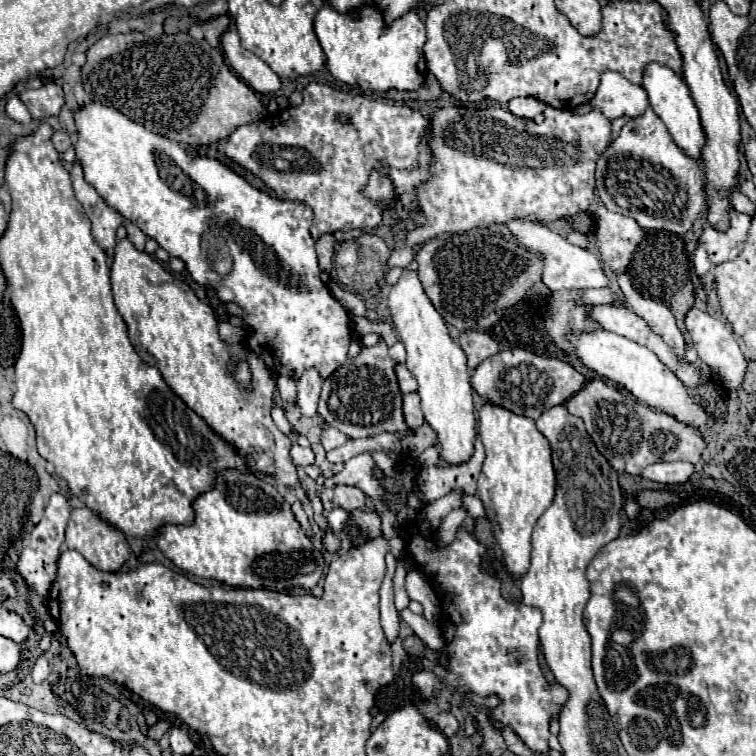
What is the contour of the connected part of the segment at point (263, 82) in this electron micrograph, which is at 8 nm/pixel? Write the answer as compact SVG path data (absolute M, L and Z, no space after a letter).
M234 26L228 28L228 32L222 36L222 50L230 62L230 66L238 72L238 76L252 86L260 94L270 94L280 90L280 78L278 74L258 56L242 48L240 36Z

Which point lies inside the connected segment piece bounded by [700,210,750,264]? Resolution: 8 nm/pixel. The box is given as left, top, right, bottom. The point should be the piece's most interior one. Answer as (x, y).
(720, 246)

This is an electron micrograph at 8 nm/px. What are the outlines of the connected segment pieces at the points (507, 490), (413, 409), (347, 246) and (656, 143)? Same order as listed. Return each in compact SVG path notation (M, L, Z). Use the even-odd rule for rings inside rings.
M484 402L478 412L478 434L486 450L486 460L478 478L478 496L484 502L486 516L492 522L494 536L504 552L508 572L524 576L530 564L530 538L536 520L554 500L556 474L550 458L550 444L526 416L516 416L506 408Z
M416 392L404 396L404 418L412 430L416 430L424 424L424 414L420 410L420 396Z
M362 234L352 242L344 242L334 254L336 280L356 294L378 290L388 272L388 256L388 244L374 234Z
M652 108L644 116L628 120L620 130L620 136L602 152L596 162L596 192L608 210L632 216L642 228L648 230L668 230L682 234L692 228L694 220L700 216L704 206L704 178L700 164L688 158L672 140L664 122L654 114Z

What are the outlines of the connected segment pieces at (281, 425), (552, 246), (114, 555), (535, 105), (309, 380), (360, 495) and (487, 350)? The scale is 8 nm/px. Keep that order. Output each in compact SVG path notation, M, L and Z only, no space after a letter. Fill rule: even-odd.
M274 405L271 409L271 417L277 428L288 435L291 429L291 424L288 422L282 408Z
M510 220L506 224L506 228L516 236L516 240L526 246L532 252L540 252L544 256L544 274L542 274L542 282L552 290L564 290L564 288L604 288L608 286L608 276L602 268L600 258L580 246L570 244L566 238L562 238L560 234L552 232L548 226L540 224L540 222L528 222L528 220Z
M74 508L72 524L66 528L66 546L70 550L78 550L94 568L104 572L116 572L130 558L130 548L124 534L112 526L108 526L102 518L98 518L90 508Z
M520 96L520 98L512 98L508 104L508 110L516 116L522 118L534 118L536 114L540 114L544 110L544 102L532 98L532 96Z
M306 370L298 382L298 408L306 418L314 418L318 414L316 404L320 398L320 374L316 370Z
M336 486L332 502L350 512L356 508L366 508L366 504L368 504L364 492L360 492L360 488L352 488L352 486Z
M480 330L464 332L460 336L460 346L468 356L470 370L474 370L482 360L490 358L492 354L496 354L500 350L500 344L488 332L480 332Z

